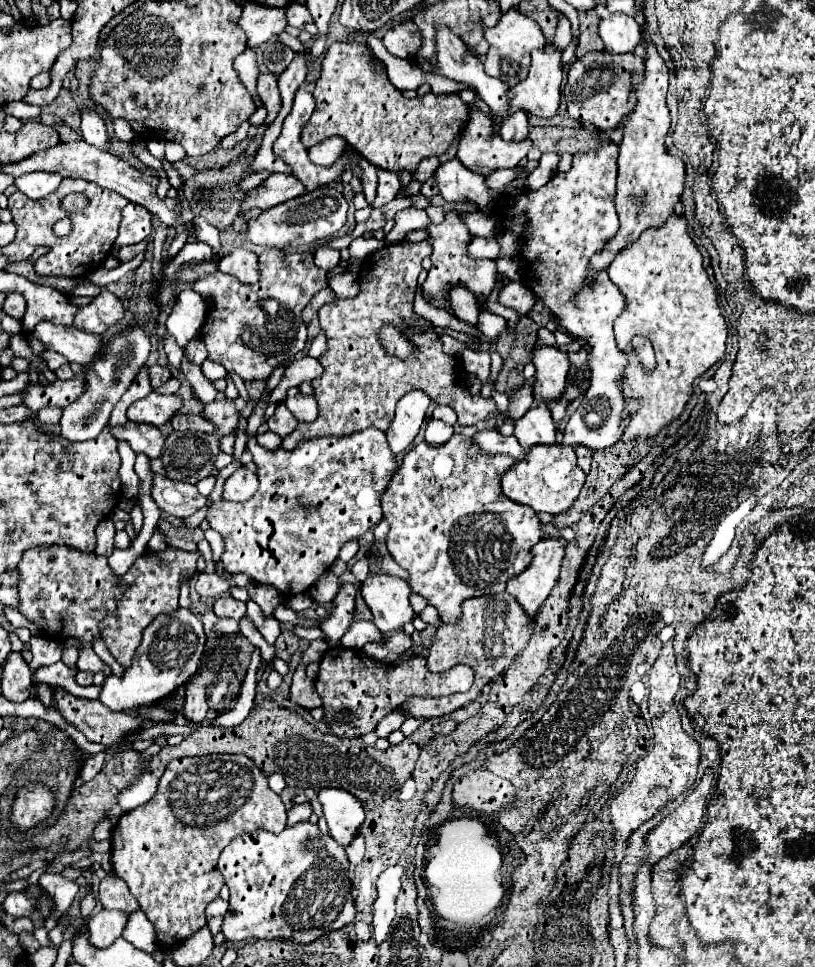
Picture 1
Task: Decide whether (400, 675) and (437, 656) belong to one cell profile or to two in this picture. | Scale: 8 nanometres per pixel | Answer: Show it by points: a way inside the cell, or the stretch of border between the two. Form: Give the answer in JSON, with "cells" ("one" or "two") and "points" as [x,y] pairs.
{"cells":"two","points":[[474,672],[469,666],[458,665],[450,668],[447,672],[435,674],[429,670],[425,654]]}

